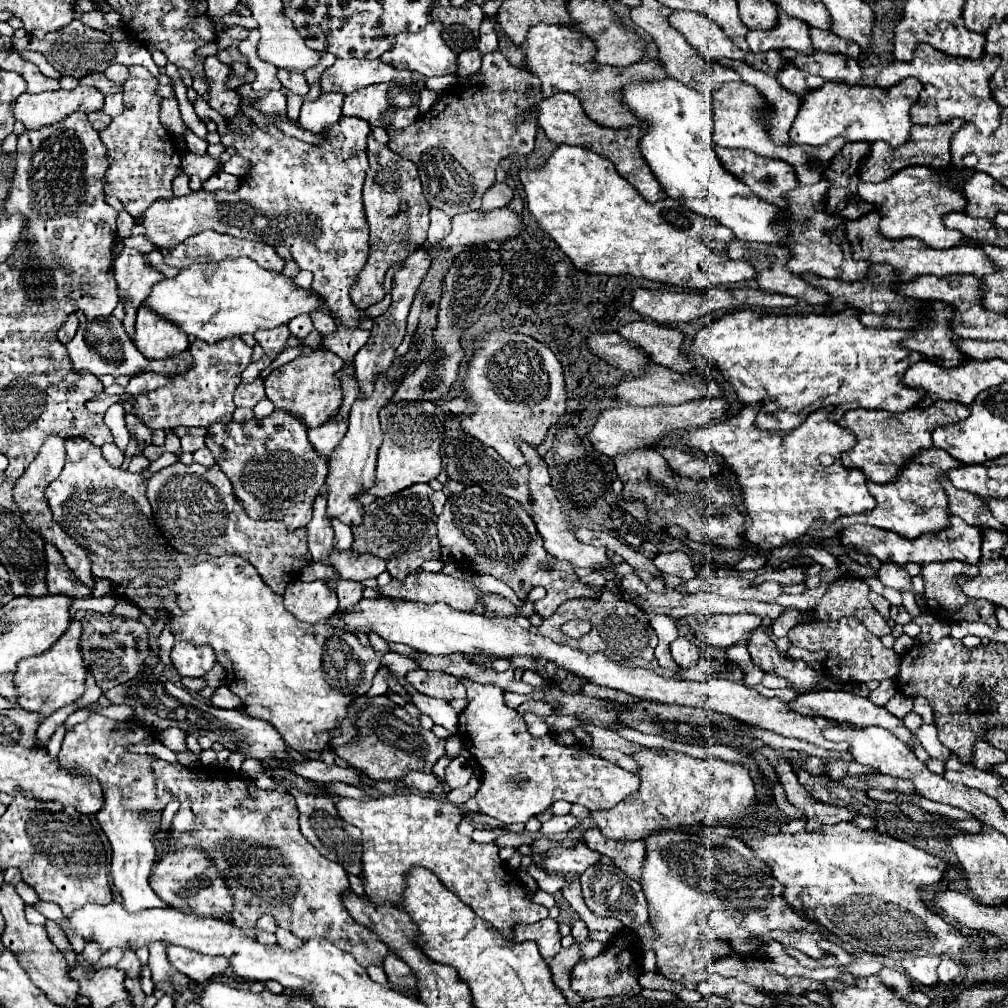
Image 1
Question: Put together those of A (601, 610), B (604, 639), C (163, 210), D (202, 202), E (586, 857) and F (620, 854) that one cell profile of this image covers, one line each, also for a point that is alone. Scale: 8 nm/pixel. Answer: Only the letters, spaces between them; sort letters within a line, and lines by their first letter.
A B
C D
E
F

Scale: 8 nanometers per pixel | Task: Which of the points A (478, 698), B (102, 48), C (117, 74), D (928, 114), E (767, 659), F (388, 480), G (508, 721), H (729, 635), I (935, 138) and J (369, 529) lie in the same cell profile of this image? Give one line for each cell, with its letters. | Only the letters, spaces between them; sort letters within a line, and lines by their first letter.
A G
B
C
D
E
F
H
I
J

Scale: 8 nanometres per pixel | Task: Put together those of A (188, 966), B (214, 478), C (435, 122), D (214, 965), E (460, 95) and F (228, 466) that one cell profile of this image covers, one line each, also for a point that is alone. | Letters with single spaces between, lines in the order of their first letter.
A D
B
C E
F

